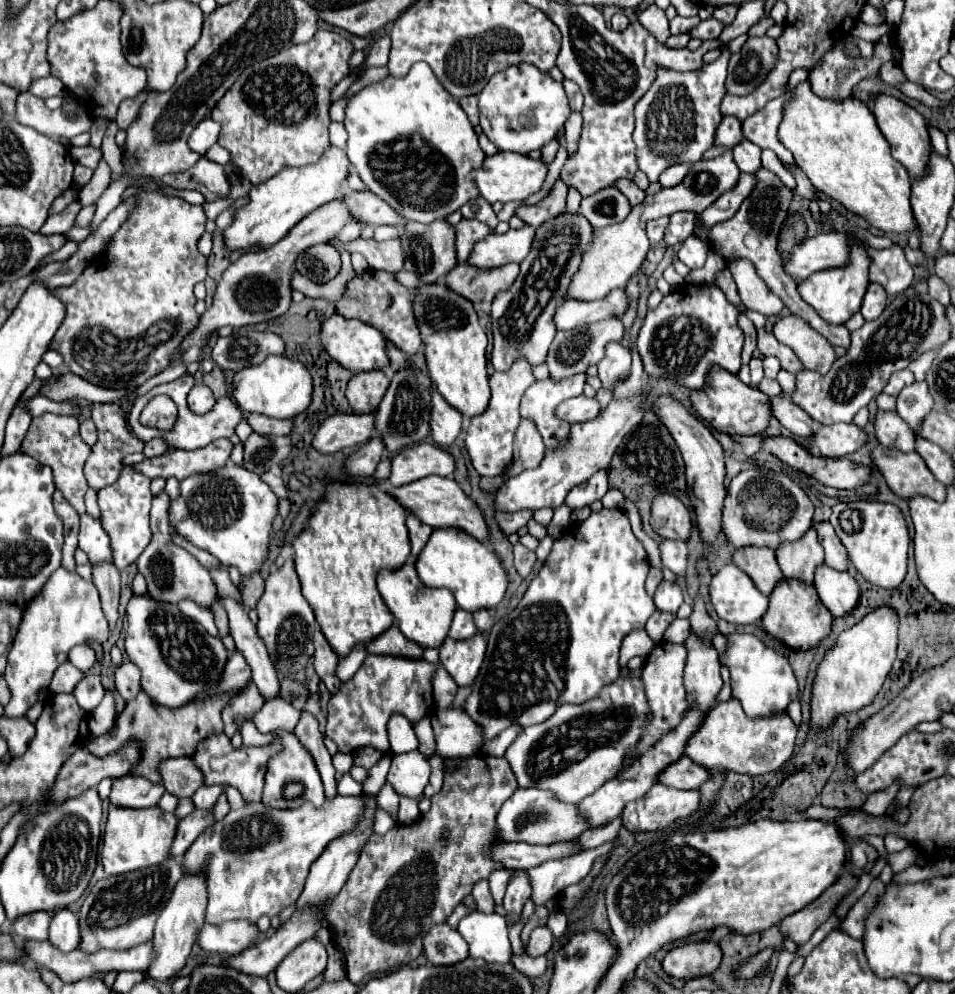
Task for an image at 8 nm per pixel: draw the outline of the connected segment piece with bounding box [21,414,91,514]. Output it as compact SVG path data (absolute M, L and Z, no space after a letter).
M43 414L43 416L35 418L21 444L21 452L27 452L27 456L35 456L35 460L39 460L41 464L51 466L55 488L65 496L65 500L79 514L85 514L83 496L89 486L83 476L83 466L89 456L89 450L91 450L89 444L85 444L79 436L79 420L67 418L67 416L55 416L55 414Z

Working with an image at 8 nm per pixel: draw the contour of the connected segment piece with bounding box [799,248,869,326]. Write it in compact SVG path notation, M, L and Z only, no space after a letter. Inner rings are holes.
M855 248L855 252L851 252L851 264L847 268L823 270L823 272L813 274L811 278L807 278L799 284L799 294L829 324L835 324L835 326L845 324L861 308L861 300L863 300L863 294L865 294L867 282L869 282L867 280L867 266L869 266L867 254L861 248Z

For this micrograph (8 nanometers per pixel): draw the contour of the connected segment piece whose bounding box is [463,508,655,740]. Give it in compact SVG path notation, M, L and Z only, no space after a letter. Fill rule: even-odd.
M603 508L581 524L571 526L561 538L555 540L551 554L531 580L517 608L509 616L497 620L491 628L483 668L479 670L473 692L463 706L463 710L467 710L471 718L485 728L485 740L491 740L511 724L539 724L547 720L561 704L583 704L597 696L603 686L621 676L617 658L623 638L629 632L643 628L655 612L653 598L645 590L647 572L647 552L643 570L643 544L631 532L631 524L623 510ZM567 676L573 678L569 680L573 686L565 684Z

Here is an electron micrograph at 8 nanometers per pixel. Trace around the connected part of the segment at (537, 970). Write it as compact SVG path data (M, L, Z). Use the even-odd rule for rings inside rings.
M526 953L513 955L511 963L517 970L525 972L529 978L541 978L548 968L548 961L545 955L539 957L533 957Z

